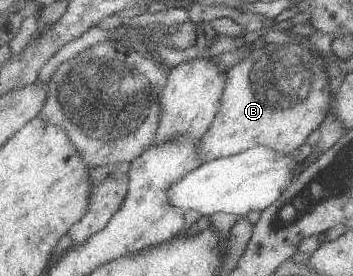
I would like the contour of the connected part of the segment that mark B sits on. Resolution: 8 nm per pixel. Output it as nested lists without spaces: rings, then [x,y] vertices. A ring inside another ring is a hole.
[[[294,38],[294,44],[284,42],[284,40],[278,44],[266,44],[264,47],[253,51],[249,56],[246,56],[232,68],[227,69],[227,72],[228,84],[226,84],[226,88],[224,88],[224,98],[222,98],[220,114],[216,116],[216,120],[214,120],[214,124],[212,124],[210,130],[205,132],[204,136],[202,136],[202,142],[200,142],[200,148],[198,148],[200,160],[204,163],[214,159],[231,157],[232,155],[246,152],[248,149],[257,146],[268,146],[268,148],[272,148],[272,150],[276,150],[276,152],[280,152],[280,154],[290,154],[293,150],[296,150],[296,148],[300,148],[304,142],[307,142],[308,138],[310,138],[310,134],[322,126],[322,122],[326,120],[328,113],[331,112],[333,92],[329,74],[327,73],[326,68],[324,68],[324,64],[316,58],[316,53],[312,49],[309,49],[306,44],[302,44],[302,42],[296,44],[296,38]]]

